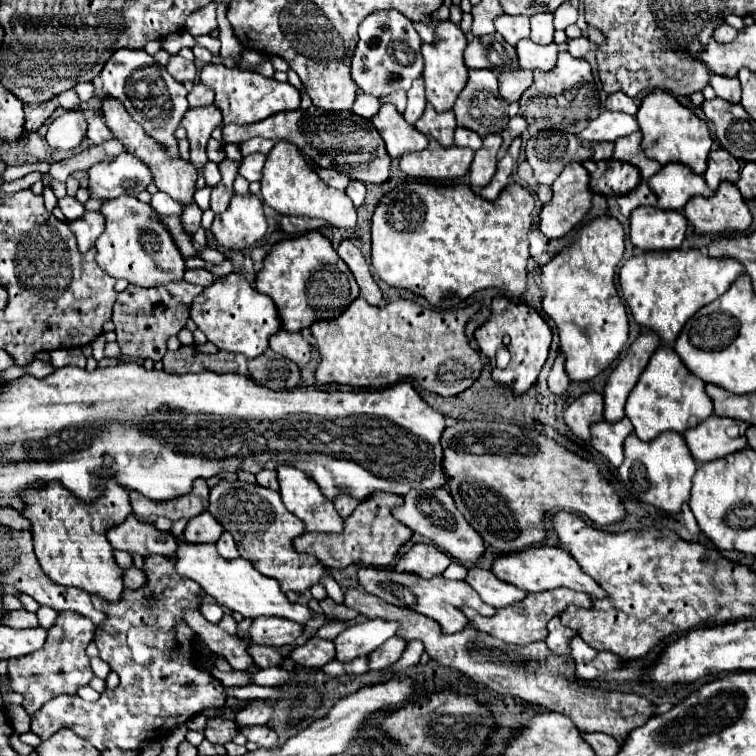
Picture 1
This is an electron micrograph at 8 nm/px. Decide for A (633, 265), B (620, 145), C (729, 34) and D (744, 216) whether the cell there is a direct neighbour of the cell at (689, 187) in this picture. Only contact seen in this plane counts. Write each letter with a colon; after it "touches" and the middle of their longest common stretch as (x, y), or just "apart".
A: apart
B: touches (654, 173)
C: apart
D: touches (695, 196)

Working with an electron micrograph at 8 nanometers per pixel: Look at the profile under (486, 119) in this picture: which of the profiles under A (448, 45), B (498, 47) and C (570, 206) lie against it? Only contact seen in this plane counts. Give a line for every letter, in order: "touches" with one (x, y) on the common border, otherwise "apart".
A: touches (462, 89)
B: touches (485, 69)
C: apart

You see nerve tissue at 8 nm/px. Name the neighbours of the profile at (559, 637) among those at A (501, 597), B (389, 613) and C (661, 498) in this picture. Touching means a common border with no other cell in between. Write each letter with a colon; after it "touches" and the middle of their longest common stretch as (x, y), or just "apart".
A: apart
B: touches (554, 651)
C: apart

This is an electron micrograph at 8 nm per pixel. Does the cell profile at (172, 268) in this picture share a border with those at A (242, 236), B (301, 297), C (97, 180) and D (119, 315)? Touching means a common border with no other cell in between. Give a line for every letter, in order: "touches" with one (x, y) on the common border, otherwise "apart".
A: apart
B: apart
C: touches (121, 195)
D: touches (155, 285)

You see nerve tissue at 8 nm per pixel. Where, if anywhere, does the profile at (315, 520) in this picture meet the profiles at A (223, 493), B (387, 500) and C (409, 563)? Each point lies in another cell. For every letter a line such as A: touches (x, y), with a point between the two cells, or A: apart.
A: touches (291, 511)
B: touches (326, 531)
C: apart

